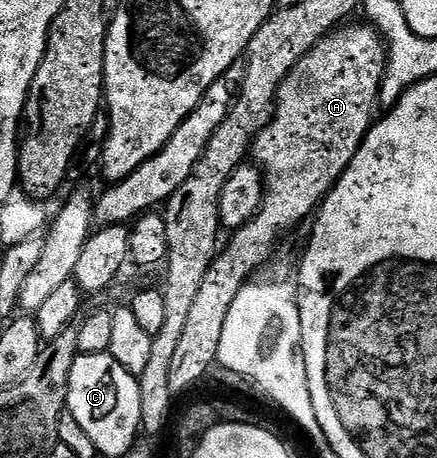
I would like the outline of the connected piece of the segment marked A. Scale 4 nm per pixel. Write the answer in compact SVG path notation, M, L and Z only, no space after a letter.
M355 23L344 24L328 33L299 60L297 67L293 67L291 74L281 83L275 103L275 116L255 136L253 161L265 178L263 206L248 225L242 225L230 234L231 242L222 246L209 271L205 271L205 279L201 279L201 287L193 299L185 331L181 334L181 343L173 355L173 363L169 366L169 391L173 395L193 388L210 371L211 364L214 366L218 362L221 331L225 331L225 315L229 315L229 307L233 307L237 291L241 291L258 274L255 272L270 259L271 252L275 249L275 237L289 232L307 216L310 218L323 204L323 198L339 182L340 175L349 167L353 155L357 155L361 143L376 120L375 109L380 108L381 83L387 73L387 43L374 25L351 24Z

